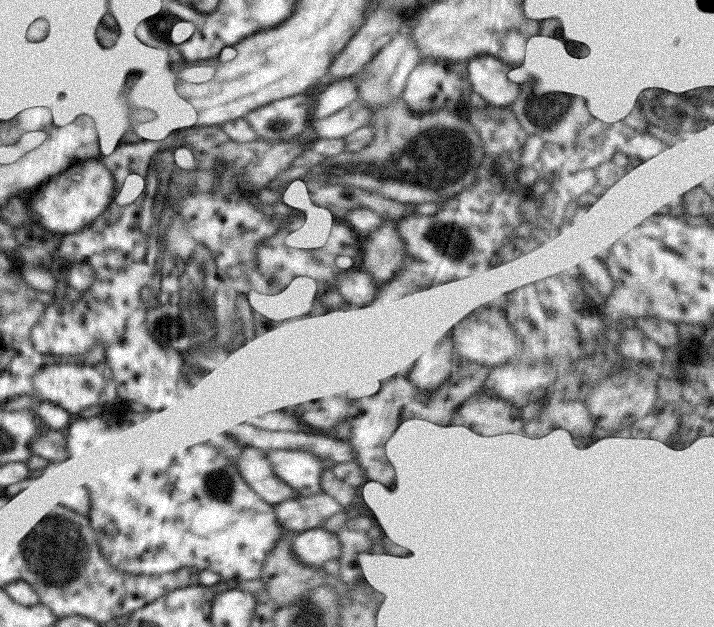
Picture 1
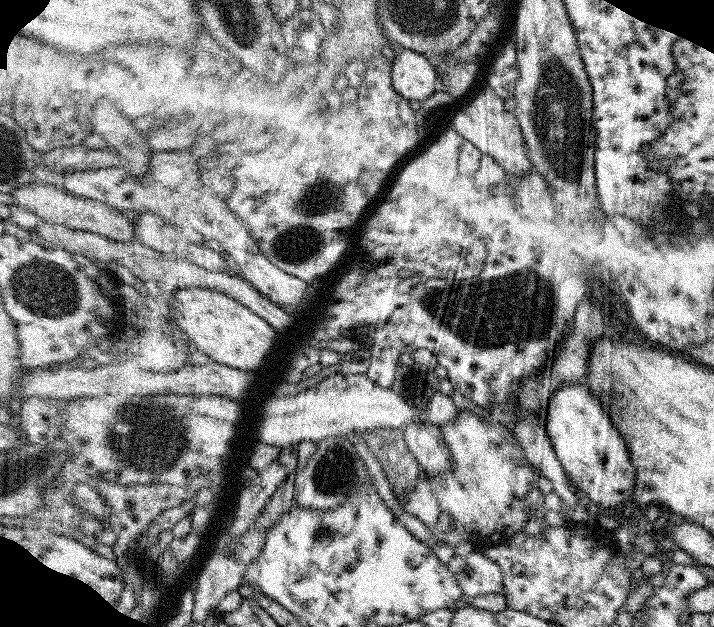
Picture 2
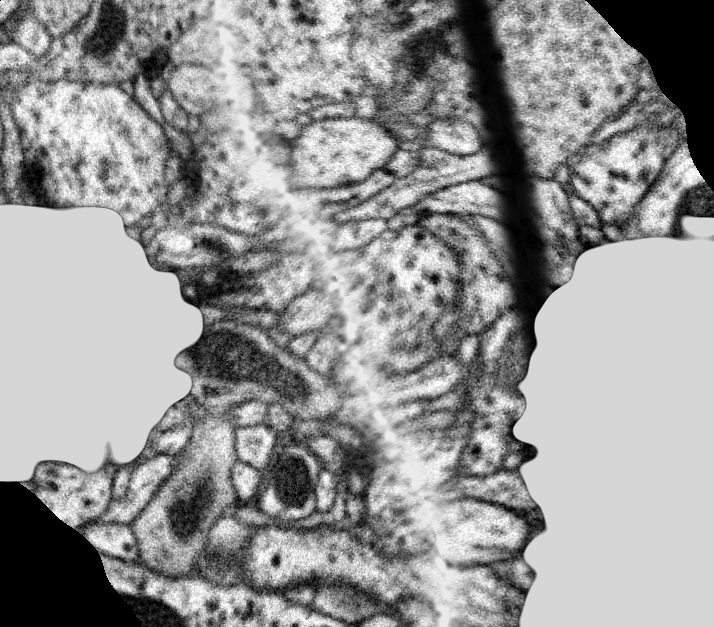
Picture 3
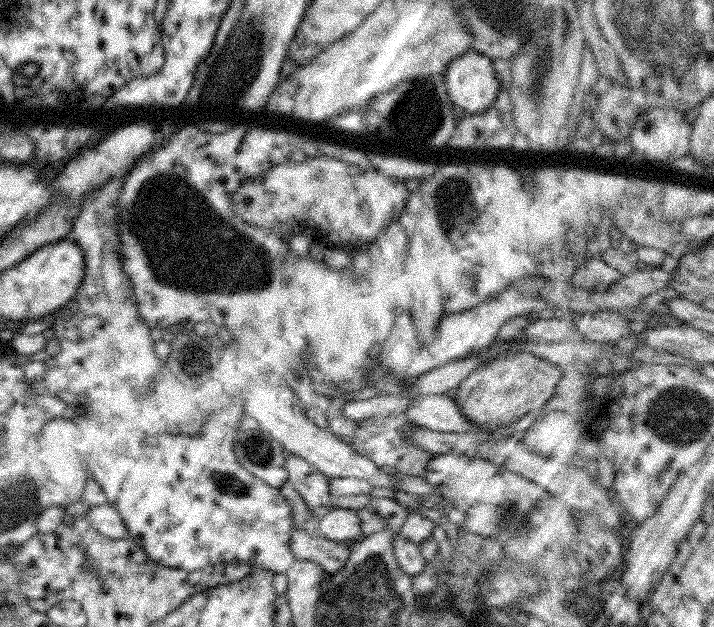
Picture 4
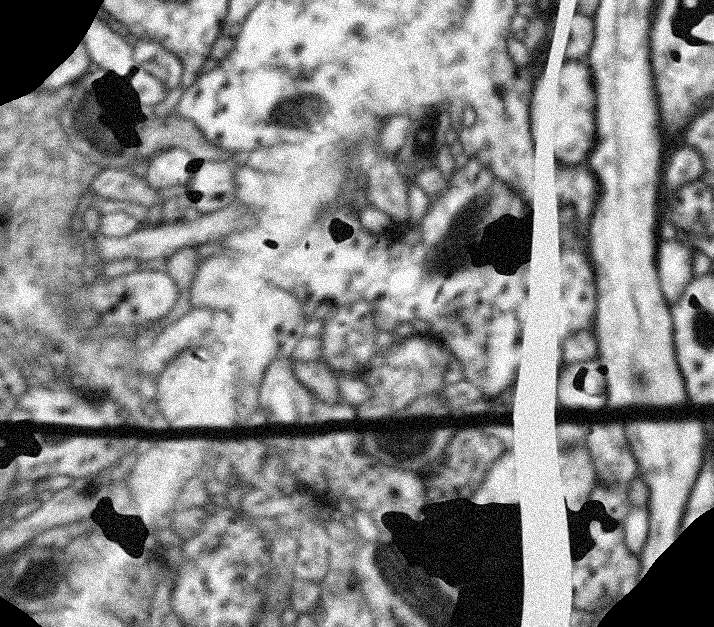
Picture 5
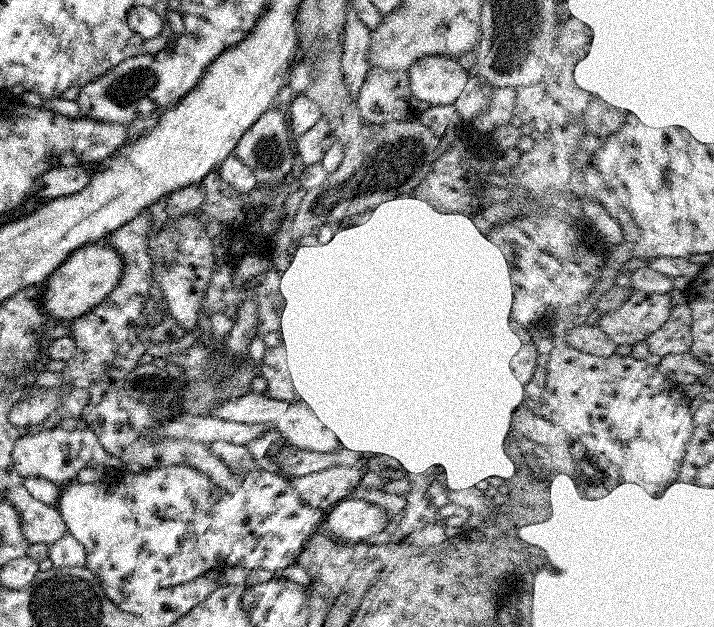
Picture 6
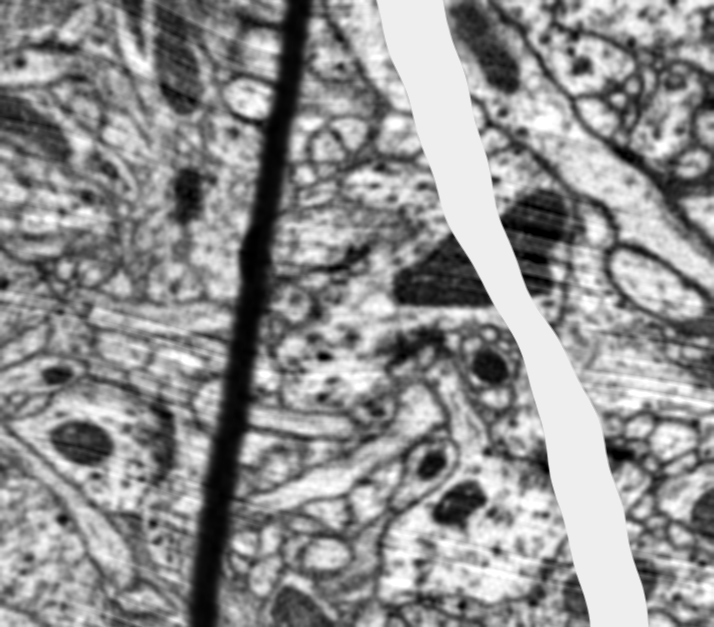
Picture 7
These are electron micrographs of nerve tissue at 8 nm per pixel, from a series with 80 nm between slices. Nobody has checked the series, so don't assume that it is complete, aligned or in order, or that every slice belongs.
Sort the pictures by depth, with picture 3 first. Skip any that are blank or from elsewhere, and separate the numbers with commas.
3, 6, 1, 5, 7, 4, 2

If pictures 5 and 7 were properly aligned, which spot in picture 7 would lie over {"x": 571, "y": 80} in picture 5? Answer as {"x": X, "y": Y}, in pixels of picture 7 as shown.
{"x": 676, "y": 299}

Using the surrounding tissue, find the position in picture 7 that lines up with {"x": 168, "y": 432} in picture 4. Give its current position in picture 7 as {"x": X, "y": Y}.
{"x": 521, "y": 459}

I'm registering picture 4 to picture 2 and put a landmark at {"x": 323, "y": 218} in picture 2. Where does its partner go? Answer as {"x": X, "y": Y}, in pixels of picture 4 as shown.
{"x": 446, "y": 235}

